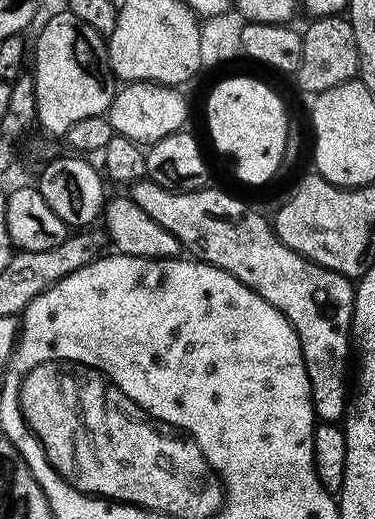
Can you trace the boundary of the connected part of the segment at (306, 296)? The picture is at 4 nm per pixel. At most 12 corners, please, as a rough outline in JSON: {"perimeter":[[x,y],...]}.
{"perimeter":[[148,178],[131,198],[295,330],[318,421],[344,421],[350,277],[270,217]]}

